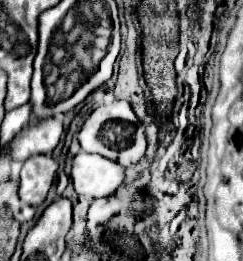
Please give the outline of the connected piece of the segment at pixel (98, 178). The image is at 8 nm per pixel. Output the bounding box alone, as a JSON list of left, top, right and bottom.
[71,152,125,198]

